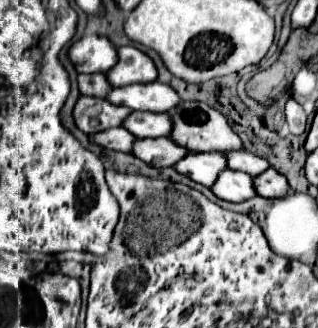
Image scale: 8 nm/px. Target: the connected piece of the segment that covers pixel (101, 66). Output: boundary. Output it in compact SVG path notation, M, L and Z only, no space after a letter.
M84 35L68 49L68 59L78 73L104 73L116 63L116 47L100 35Z

